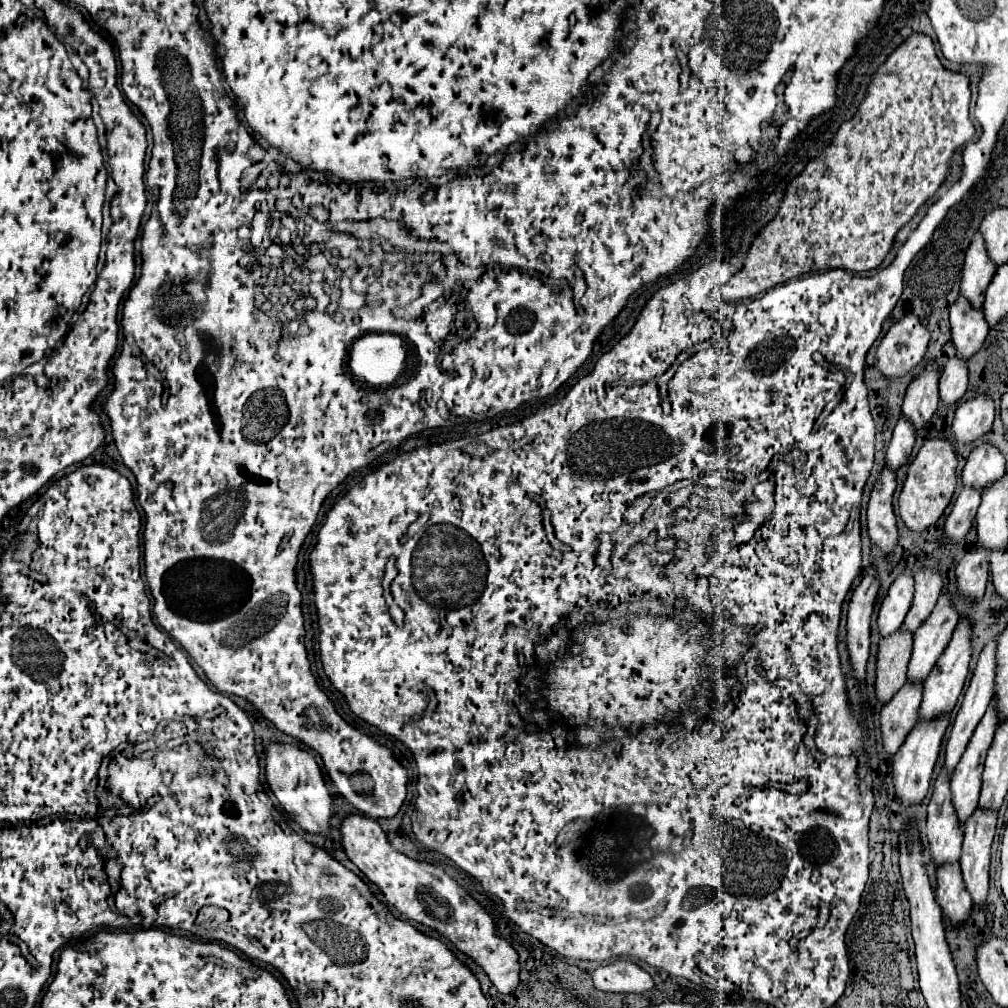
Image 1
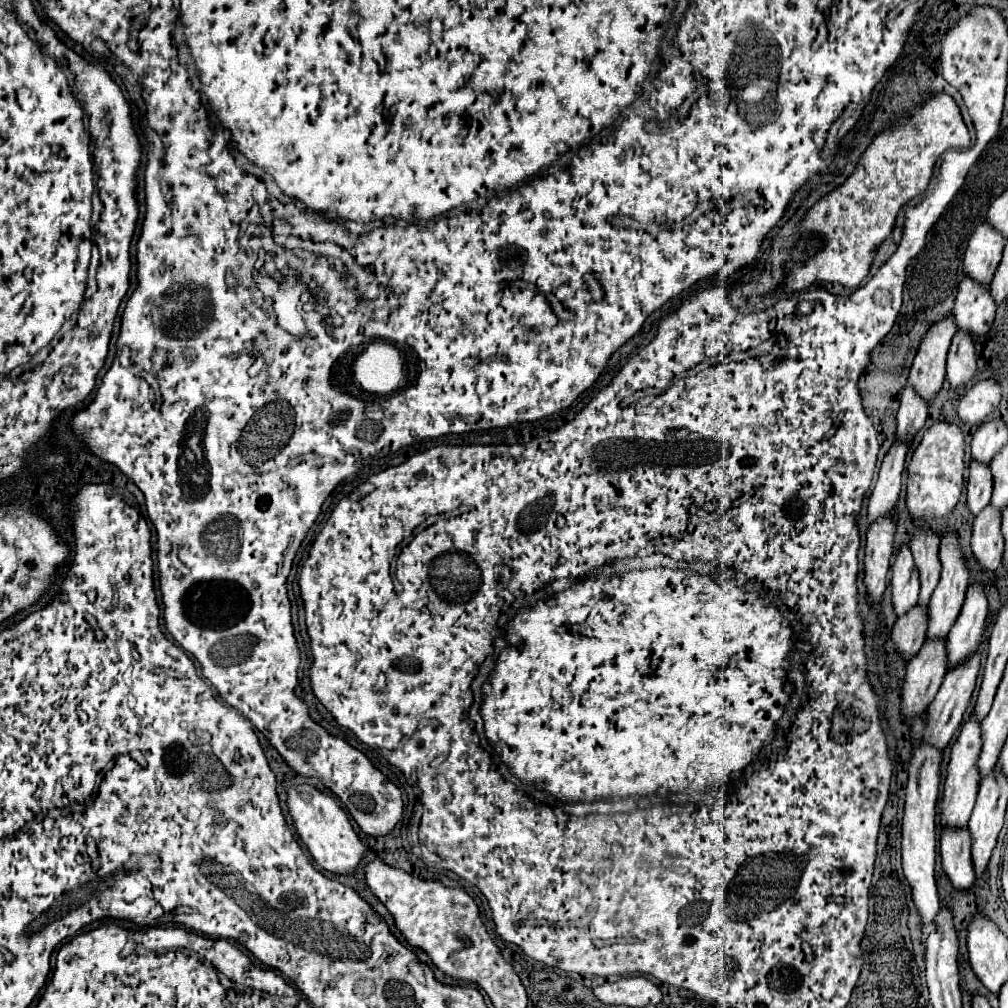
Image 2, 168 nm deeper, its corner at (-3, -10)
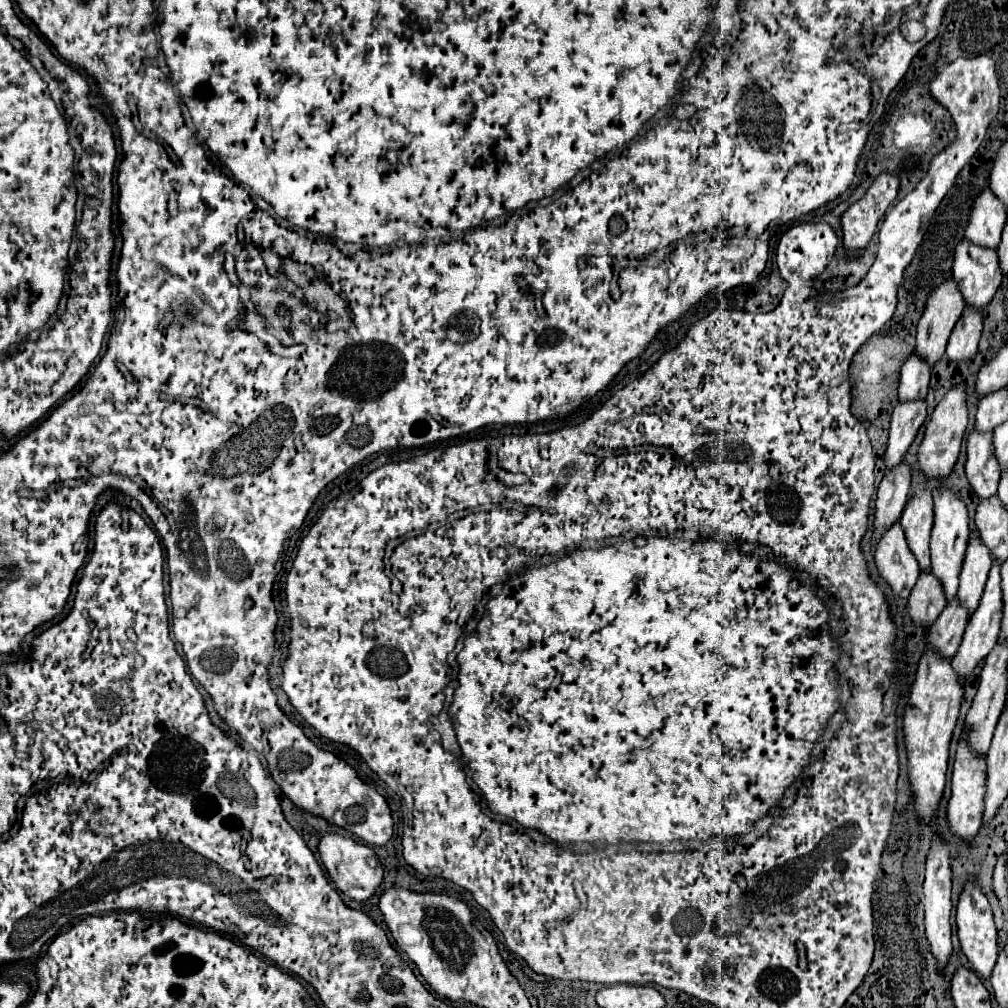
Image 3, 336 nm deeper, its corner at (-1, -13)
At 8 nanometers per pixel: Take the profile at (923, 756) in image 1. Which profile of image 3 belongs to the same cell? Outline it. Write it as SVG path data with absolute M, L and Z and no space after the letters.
M993 562L993 568L989 572L989 580L987 580L987 586L985 586L979 610L975 610L975 618L971 618L971 622L967 624L967 630L963 634L963 642L959 646L959 652L951 658L953 672L957 674L961 684L965 684L965 680L973 674L977 664L995 648L995 644L997 644L995 642L995 634L999 634L1001 608L1003 608L1003 602L1001 602L1001 590L999 590L999 566L997 566L997 562Z

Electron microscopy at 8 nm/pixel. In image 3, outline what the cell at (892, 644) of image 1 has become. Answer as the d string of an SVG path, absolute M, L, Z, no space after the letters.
M923 574L919 576L919 582L915 584L909 600L907 600L907 612L915 626L929 628L935 618L943 612L947 602L943 602L943 590L939 590L939 582L935 582L935 576Z

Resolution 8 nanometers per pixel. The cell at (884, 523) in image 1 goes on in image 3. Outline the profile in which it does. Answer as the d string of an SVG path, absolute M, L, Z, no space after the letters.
M907 402L897 404L891 416L891 430L889 430L889 442L885 450L885 466L887 470L899 466L903 462L903 456L907 448L911 446L917 430L925 422L927 416L927 404L925 402Z

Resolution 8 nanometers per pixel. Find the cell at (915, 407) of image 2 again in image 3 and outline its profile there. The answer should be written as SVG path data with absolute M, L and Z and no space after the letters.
M911 354L901 368L899 402L925 400L929 390L929 376L931 376L931 368L923 360L919 360L919 356Z

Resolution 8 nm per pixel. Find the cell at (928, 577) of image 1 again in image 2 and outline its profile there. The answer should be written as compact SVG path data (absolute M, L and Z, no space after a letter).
M917 529L911 535L909 541L909 549L915 557L915 565L919 569L921 575L921 595L919 595L919 603L927 605L937 583L939 583L939 575L941 575L941 561L939 561L939 535L935 531L925 531L925 529Z

